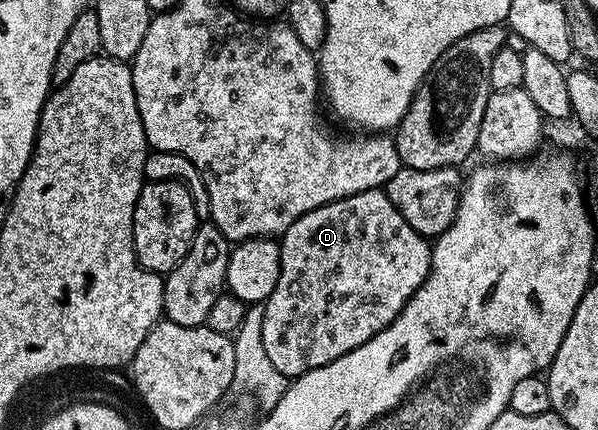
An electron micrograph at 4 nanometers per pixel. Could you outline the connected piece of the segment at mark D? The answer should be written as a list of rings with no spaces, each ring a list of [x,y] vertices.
[[[384,190],[364,191],[355,193],[351,197],[343,197],[339,201],[331,201],[319,209],[311,209],[303,213],[303,217],[297,220],[286,229],[285,234],[280,236],[281,244],[281,268],[279,269],[279,281],[271,293],[271,297],[266,299],[263,304],[263,349],[267,353],[267,358],[271,360],[271,365],[279,369],[286,377],[296,377],[305,375],[311,369],[319,369],[327,366],[331,361],[351,353],[351,349],[359,349],[371,337],[378,335],[395,317],[399,317],[401,310],[407,305],[407,301],[423,285],[427,273],[431,269],[431,257],[433,248],[430,240],[426,236],[415,233],[407,221],[403,221],[403,213],[391,205],[391,201],[385,195]]]

